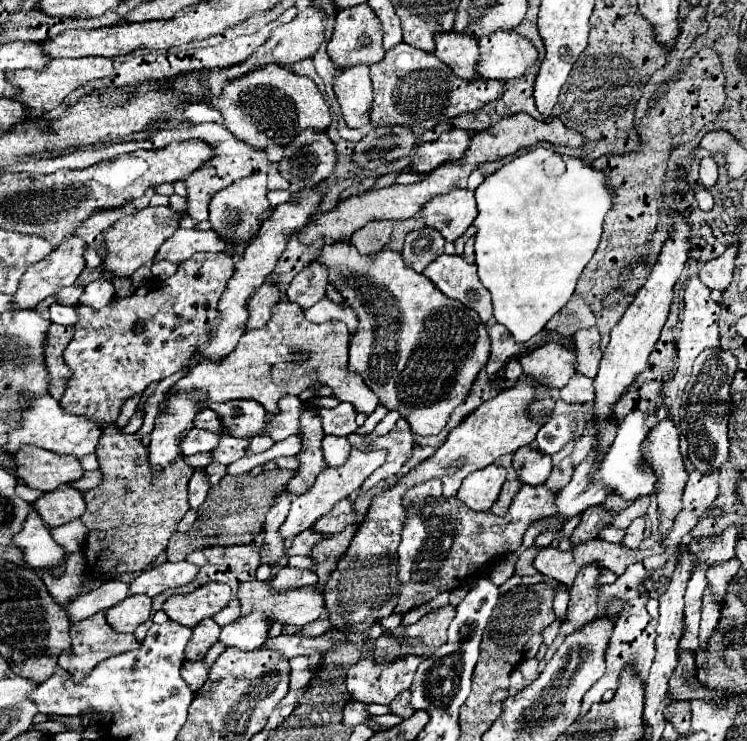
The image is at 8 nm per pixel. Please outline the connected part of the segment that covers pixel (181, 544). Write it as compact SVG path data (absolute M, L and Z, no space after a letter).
M273 470L257 476L225 476L217 486L211 488L205 504L199 508L199 520L193 530L187 534L177 532L173 540L169 540L167 558L169 562L181 562L193 550L205 550L211 546L233 546L233 544L253 544L257 534L263 530L265 516L273 506L275 498L287 492L289 480L297 474L297 470Z

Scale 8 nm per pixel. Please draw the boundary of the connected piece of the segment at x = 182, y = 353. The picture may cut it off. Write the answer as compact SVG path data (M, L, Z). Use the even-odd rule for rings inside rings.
M197 252L189 260L179 264L179 270L173 274L173 278L165 282L155 282L155 286L151 288L143 284L135 290L133 296L113 300L101 312L77 306L77 312L81 312L81 320L73 326L75 336L63 354L67 366L73 372L67 384L67 392L61 400L63 410L87 416L97 424L103 424L103 420L107 424L113 424L127 398L143 392L151 382L159 382L165 376L181 370L185 360L195 352L197 342L203 342L211 332L211 322L217 318L217 300L225 292L231 274L233 260L229 256Z

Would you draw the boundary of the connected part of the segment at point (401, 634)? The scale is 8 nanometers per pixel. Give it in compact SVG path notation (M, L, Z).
M447 604L435 612L425 614L419 622L411 626L397 626L395 630L383 632L381 638L377 640L377 662L389 662L389 660L395 660L397 656L407 656L407 654L415 654L415 656L433 654L439 646L447 642L447 628L453 618L455 618L455 606Z

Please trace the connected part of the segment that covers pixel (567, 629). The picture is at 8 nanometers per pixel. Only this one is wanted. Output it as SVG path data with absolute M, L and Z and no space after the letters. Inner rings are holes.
M589 564L585 566L573 586L569 588L571 592L571 600L569 600L569 610L567 610L567 616L561 620L561 628L559 628L559 634L561 638L581 630L583 626L587 626L589 622L595 620L597 616L597 576L599 576L599 568L595 564Z

